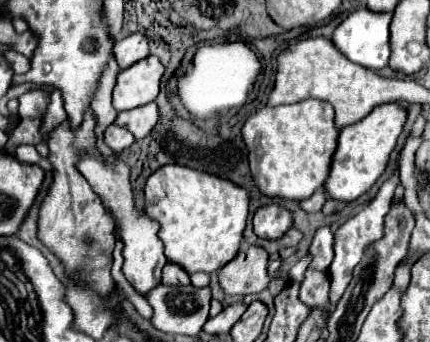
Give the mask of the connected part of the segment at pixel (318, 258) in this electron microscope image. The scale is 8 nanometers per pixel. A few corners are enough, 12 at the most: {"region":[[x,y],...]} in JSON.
{"region":[[317,229],[309,253],[309,269],[325,271],[333,257],[333,233]]}

